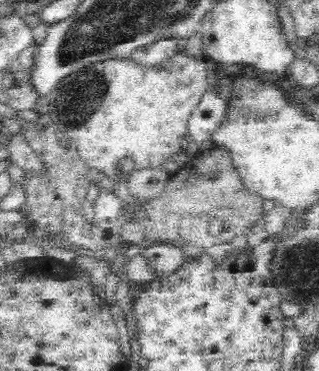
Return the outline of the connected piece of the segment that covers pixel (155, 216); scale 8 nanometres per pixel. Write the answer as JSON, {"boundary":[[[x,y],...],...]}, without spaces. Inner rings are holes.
{"boundary":[[[215,145],[208,151],[199,151],[196,157],[185,163],[182,168],[171,174],[162,193],[154,199],[141,199],[140,205],[122,203],[118,216],[124,219],[124,224],[138,225],[142,239],[156,239],[160,244],[173,244],[178,247],[202,247],[207,249],[218,243],[229,243],[234,237],[250,235],[254,225],[267,217],[264,214],[264,201],[259,196],[248,192],[243,185],[239,173],[233,167],[233,162],[224,145]]]}

